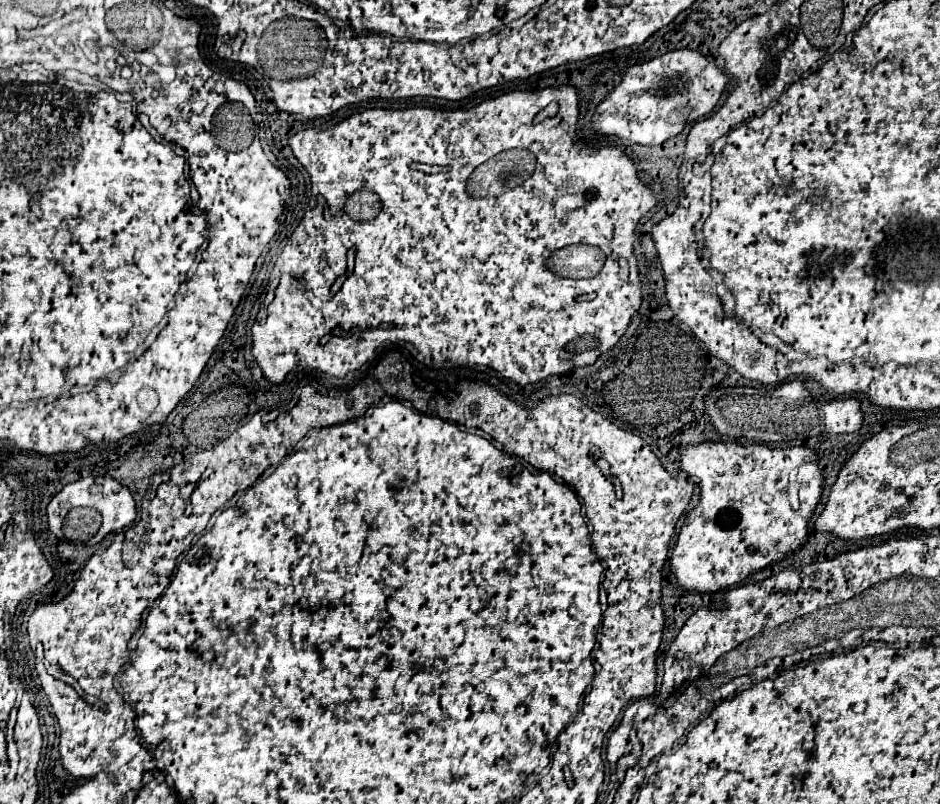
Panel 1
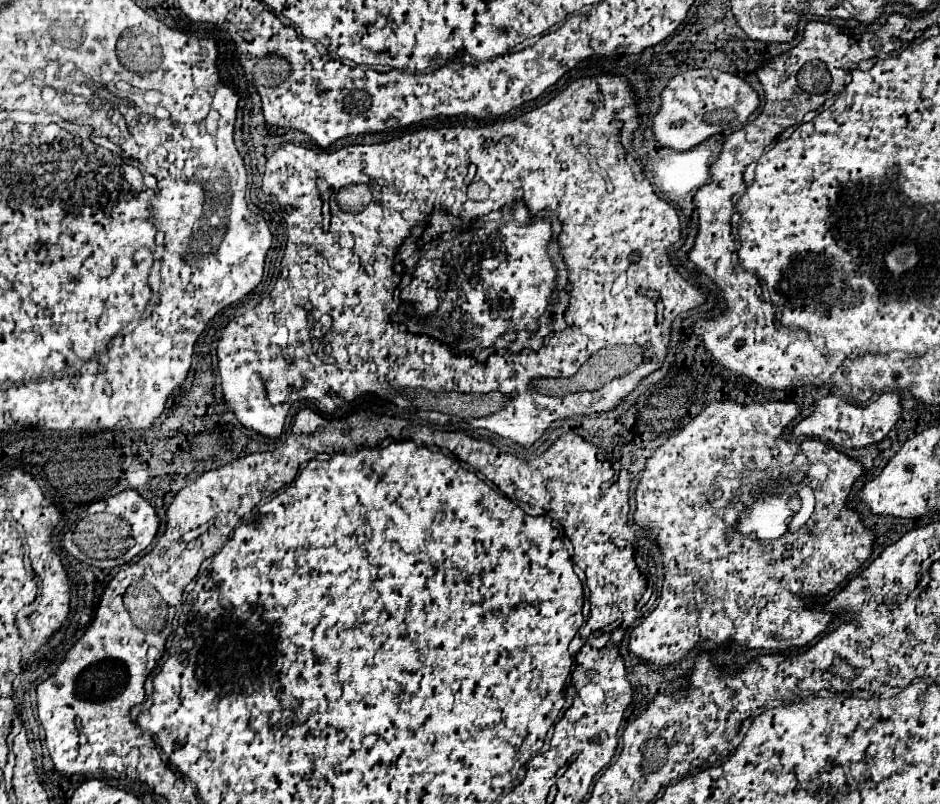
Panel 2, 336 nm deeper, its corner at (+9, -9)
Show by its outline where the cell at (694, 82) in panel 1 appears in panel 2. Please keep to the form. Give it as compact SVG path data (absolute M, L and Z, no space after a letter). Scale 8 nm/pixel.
M687 70L661 92L661 110L653 118L653 134L661 146L689 150L715 134L723 134L725 126L743 126L757 108L759 94L743 78L721 70Z

